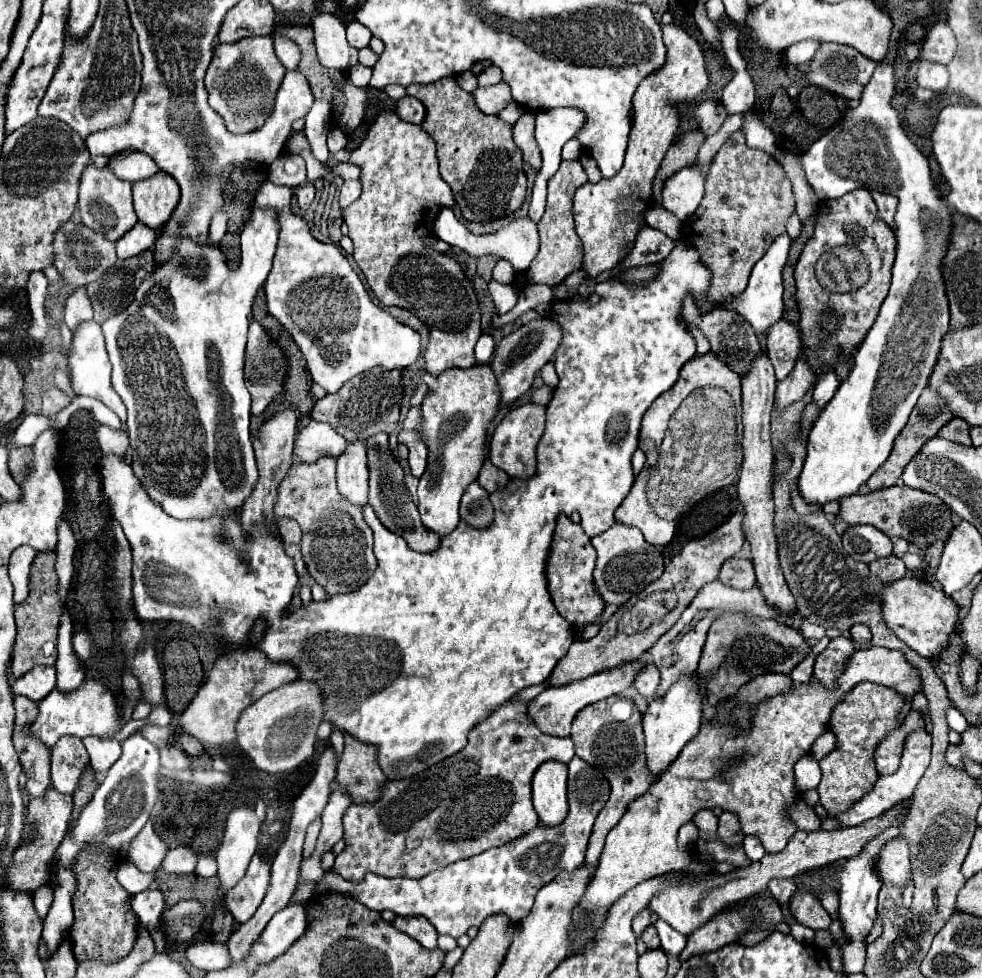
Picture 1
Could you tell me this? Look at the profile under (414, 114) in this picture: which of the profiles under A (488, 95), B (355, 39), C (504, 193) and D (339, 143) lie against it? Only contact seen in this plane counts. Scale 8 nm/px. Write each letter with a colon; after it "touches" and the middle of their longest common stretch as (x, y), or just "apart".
A: apart
B: apart
C: touches (422, 104)
D: apart

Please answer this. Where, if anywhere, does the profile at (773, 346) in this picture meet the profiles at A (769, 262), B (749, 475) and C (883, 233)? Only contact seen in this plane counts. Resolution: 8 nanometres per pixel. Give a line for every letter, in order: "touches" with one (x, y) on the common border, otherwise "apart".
A: touches (773, 324)
B: touches (772, 366)
C: touches (800, 339)

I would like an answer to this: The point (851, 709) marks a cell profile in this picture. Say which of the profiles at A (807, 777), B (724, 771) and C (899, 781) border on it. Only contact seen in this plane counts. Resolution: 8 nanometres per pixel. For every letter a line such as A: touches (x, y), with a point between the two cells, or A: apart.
A: touches (821, 773)
B: touches (856, 684)
C: touches (859, 800)

